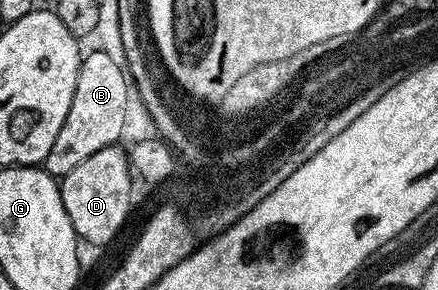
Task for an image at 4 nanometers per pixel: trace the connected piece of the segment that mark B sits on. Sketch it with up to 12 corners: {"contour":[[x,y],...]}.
{"contour":[[99,49],[80,60],[69,115],[42,168],[61,179],[120,140],[129,78]]}

